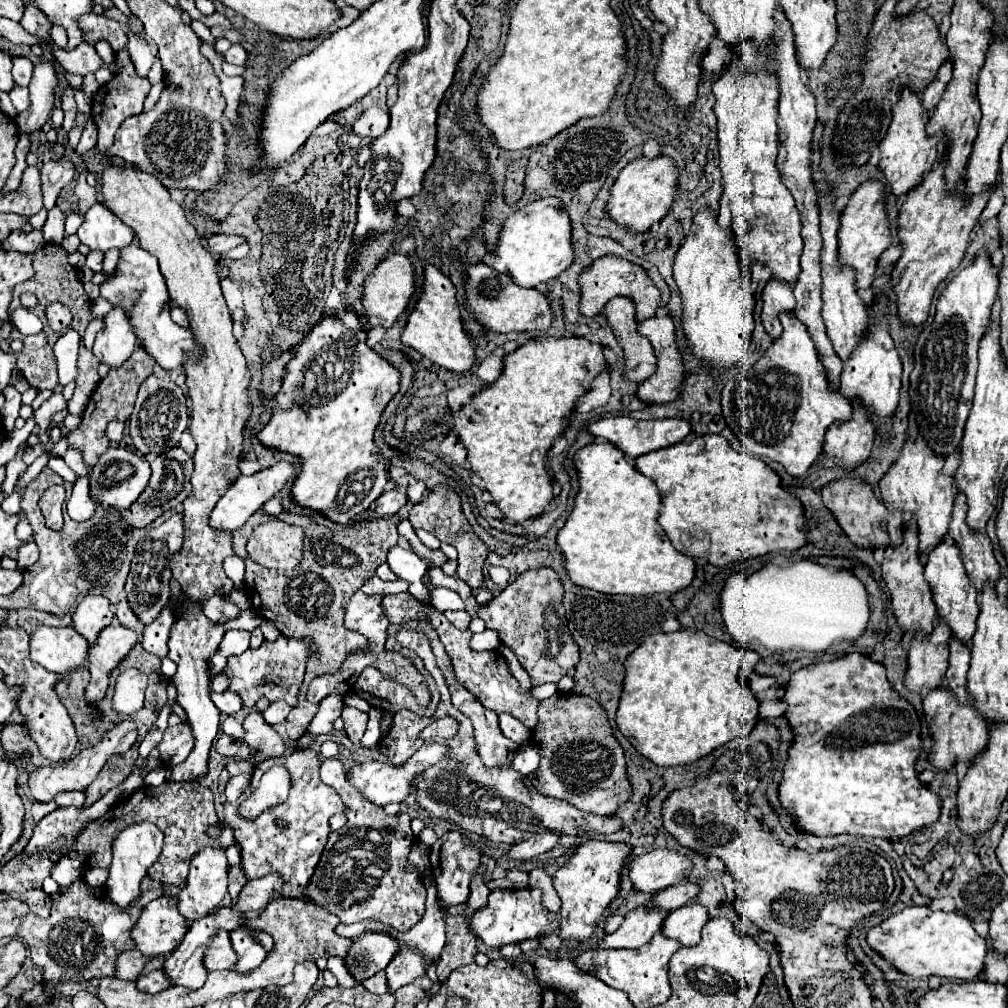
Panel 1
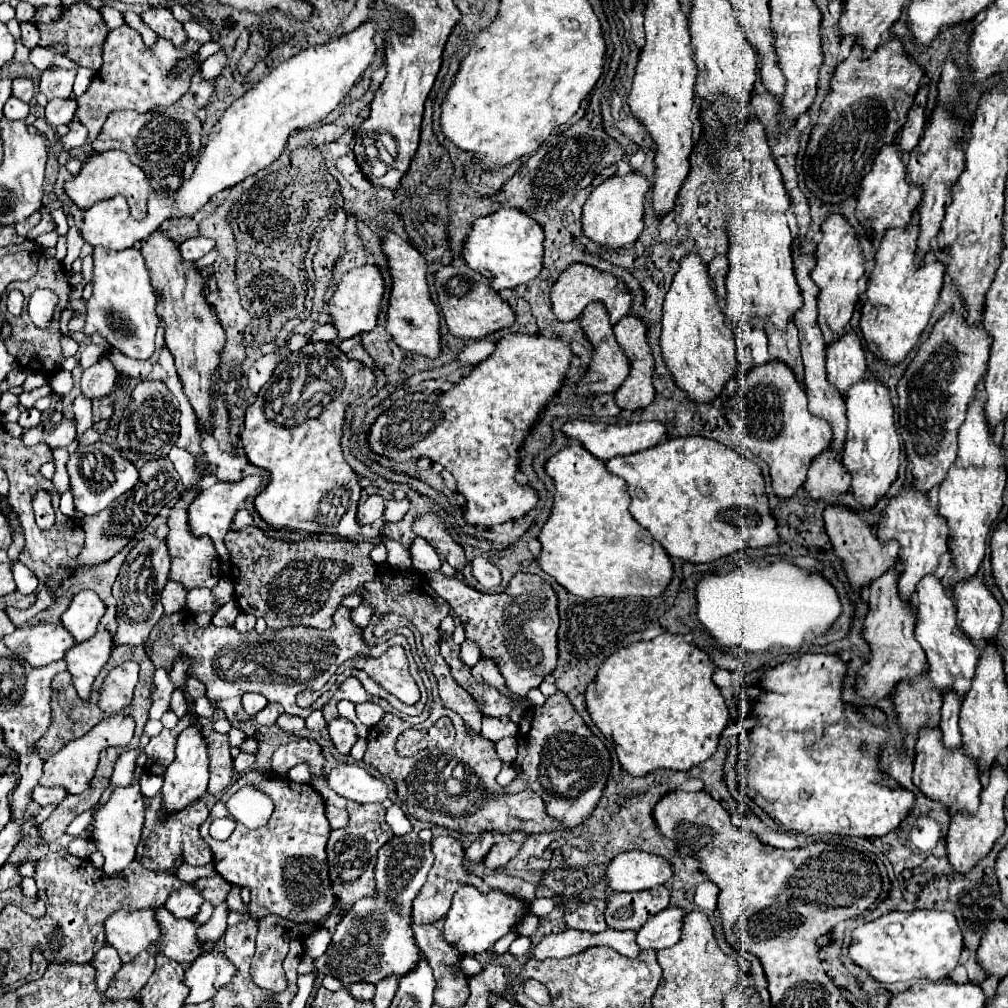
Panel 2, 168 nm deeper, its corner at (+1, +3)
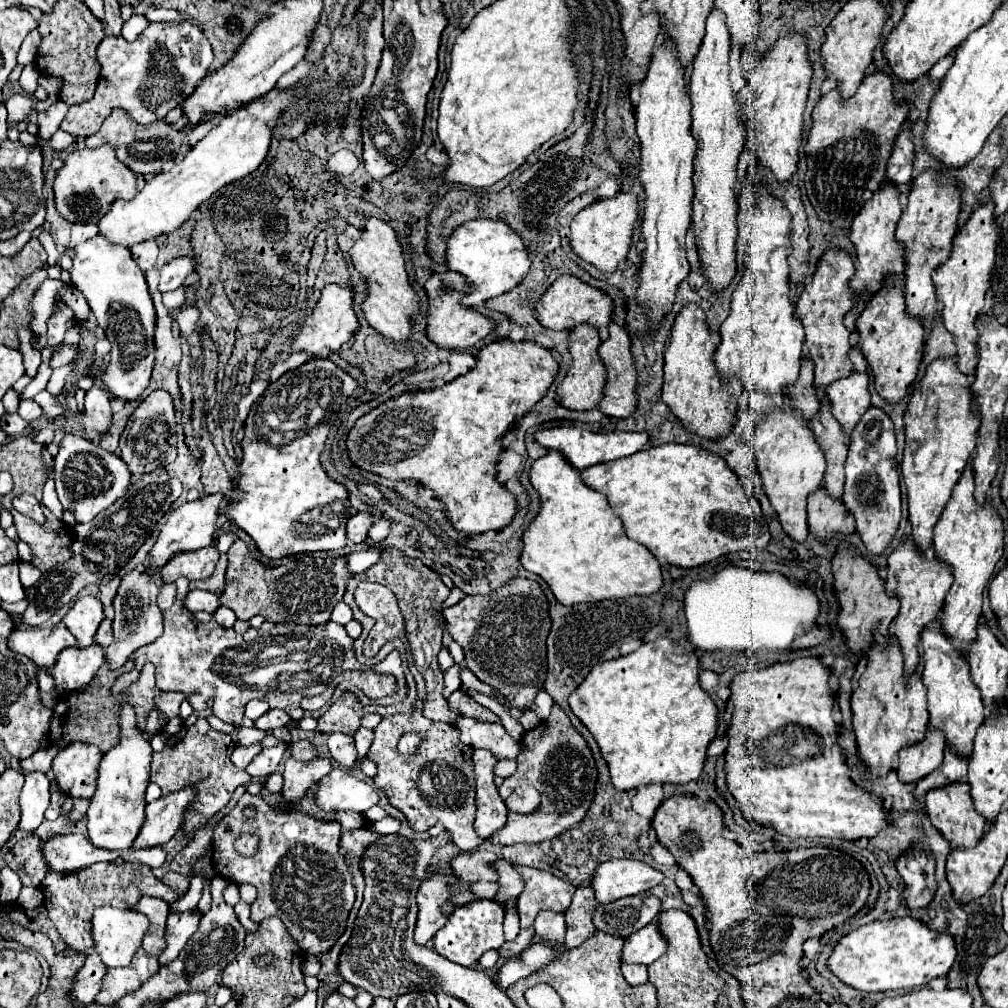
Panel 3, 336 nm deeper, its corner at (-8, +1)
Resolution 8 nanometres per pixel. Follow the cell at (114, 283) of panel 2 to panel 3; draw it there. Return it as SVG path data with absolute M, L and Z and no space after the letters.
M103 236L75 246L71 282L85 294L97 324L111 342L111 362L103 370L105 388L123 400L137 400L149 384L155 364L155 326L157 314L145 272L123 246L107 242Z

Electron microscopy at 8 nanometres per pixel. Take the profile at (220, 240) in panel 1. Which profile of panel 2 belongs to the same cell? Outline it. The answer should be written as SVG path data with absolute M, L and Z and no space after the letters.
M202 236L190 238L180 244L180 258L184 262L194 262L194 260L202 258L204 254L208 254L212 248L214 248L214 240L210 240L210 238L202 238Z

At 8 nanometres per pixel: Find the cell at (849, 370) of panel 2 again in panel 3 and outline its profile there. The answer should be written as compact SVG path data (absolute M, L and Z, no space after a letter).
M851 372L847 378L839 378L827 386L827 396L833 404L833 416L845 428L847 434L855 428L861 414L871 406L869 394L869 374L867 372Z

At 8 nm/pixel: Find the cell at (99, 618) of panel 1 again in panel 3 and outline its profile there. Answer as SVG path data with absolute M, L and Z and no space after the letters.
M83 596L79 598L73 608L65 614L63 622L71 630L71 634L77 638L79 646L91 646L95 644L95 630L103 622L103 604L95 596Z

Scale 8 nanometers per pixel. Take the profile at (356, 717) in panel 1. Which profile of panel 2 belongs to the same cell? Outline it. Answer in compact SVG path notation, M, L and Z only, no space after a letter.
M336 718L336 720L332 720L330 724L328 724L328 734L330 734L330 740L332 740L332 744L336 746L336 750L340 752L340 754L348 754L350 752L350 748L356 744L356 728L354 728L354 724L350 722L350 720L346 720L346 718Z

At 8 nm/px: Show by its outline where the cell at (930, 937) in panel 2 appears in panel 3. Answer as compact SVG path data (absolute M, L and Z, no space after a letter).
M903 916L863 924L857 930L851 930L835 946L827 964L845 984L861 992L881 992L927 986L933 978L945 976L955 958L957 950L951 934L937 932L919 918Z

